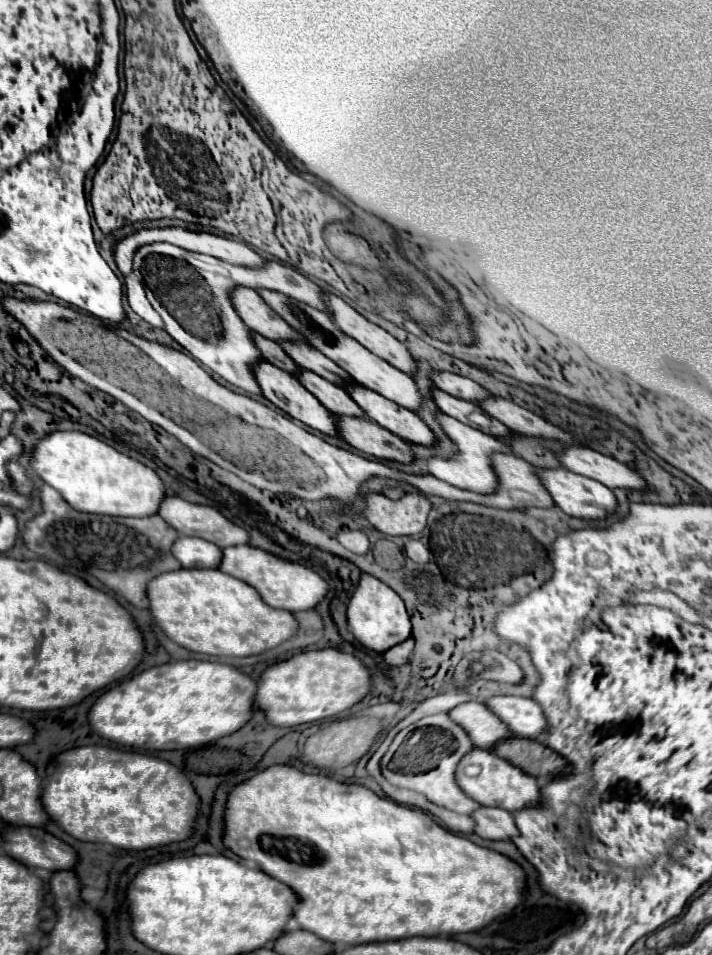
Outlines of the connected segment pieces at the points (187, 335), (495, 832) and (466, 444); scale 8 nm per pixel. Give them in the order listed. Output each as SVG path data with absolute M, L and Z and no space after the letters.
M156 243L146 245L136 253L134 269L140 273L148 289L148 299L164 321L164 329L194 359L212 369L218 377L252 395L262 395L254 377L254 367L266 359L254 343L254 331L240 319L232 305L232 289L242 285L250 289L278 291L294 301L302 301L318 311L328 313L324 303L324 289L302 275L298 269L280 261L268 261L262 271L244 269L238 265L228 265L216 257L184 251L182 247L170 243Z
M480 807L476 813L472 813L472 817L476 821L474 833L480 835L482 839L500 841L500 839L512 839L512 837L520 835L512 813L508 813L504 809Z
M440 415L440 423L444 427L444 431L448 433L448 437L458 445L460 449L460 455L454 457L454 459L438 459L438 457L430 457L428 459L428 469L434 477L458 487L458 489L468 489L468 491L474 491L474 493L496 493L498 491L498 477L496 473L492 471L494 469L494 463L492 463L492 455L494 453L508 453L508 455L514 455L514 451L510 449L510 445L502 443L500 439L492 437L492 435L486 435L482 431L476 431L474 427L468 427L460 421L456 421L454 417L448 417L448 415Z

